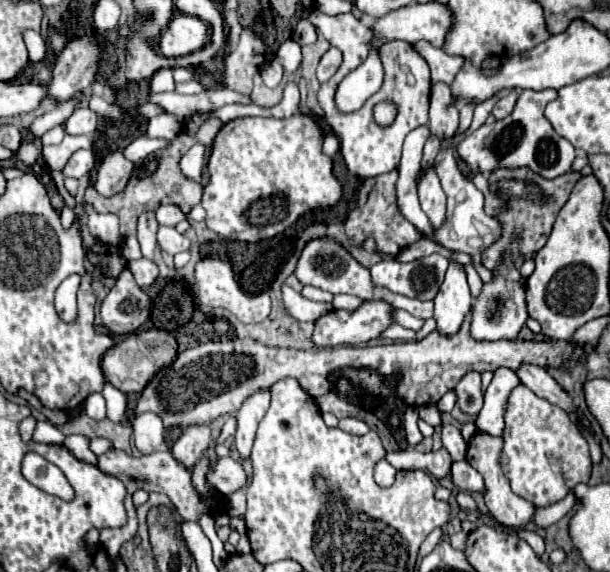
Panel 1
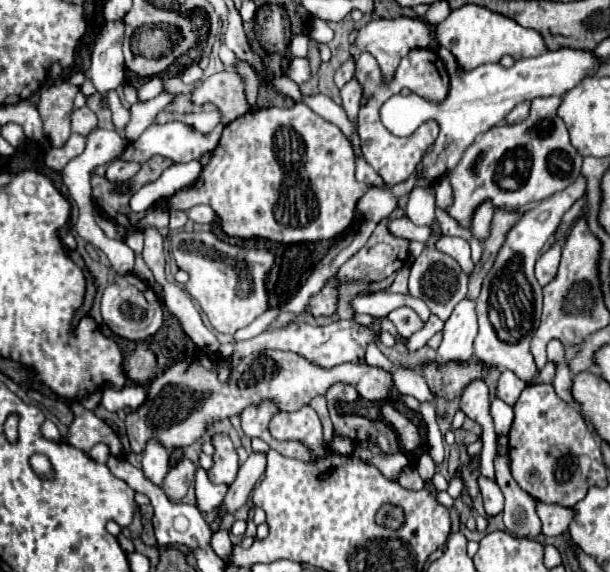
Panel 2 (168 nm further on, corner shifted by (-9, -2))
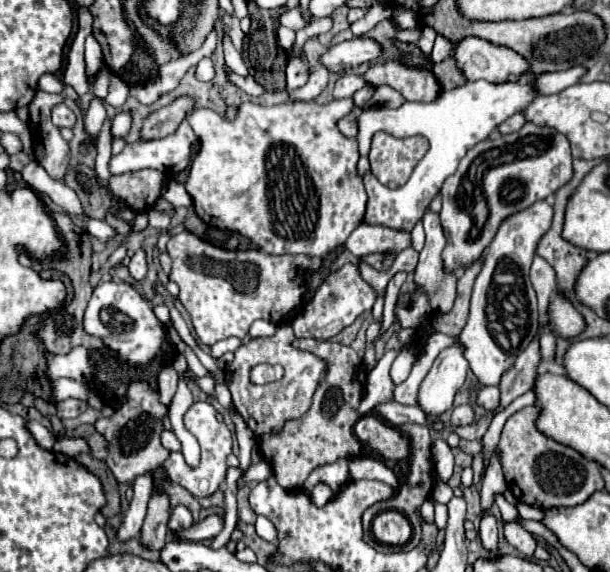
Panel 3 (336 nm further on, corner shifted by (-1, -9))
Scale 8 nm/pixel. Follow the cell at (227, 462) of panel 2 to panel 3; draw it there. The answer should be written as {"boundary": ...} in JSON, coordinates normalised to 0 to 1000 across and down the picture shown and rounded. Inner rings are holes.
{"boundary":[[[326,701],[326,705],[316,705],[310,712],[310,719],[303,722],[300,729],[300,740],[303,740],[303,750],[310,757],[316,757],[330,778],[330,806],[326,813],[316,820],[303,809],[300,802],[300,792],[293,788],[280,788],[277,802],[267,809],[267,820],[270,827],[277,830],[277,837],[284,844],[293,844],[297,851],[303,851],[316,869],[343,869],[349,865],[366,844],[369,844],[369,823],[372,823],[372,795],[379,792],[379,781],[382,781],[382,760],[375,753],[375,747],[356,733],[356,719],[349,715],[346,705],[339,701]]]}

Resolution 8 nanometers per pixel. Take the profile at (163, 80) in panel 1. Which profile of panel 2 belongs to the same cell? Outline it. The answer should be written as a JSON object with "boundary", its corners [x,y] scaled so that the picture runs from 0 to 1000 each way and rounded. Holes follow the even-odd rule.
{"boundary":[[[254,133],[254,136],[248,136],[241,147],[234,147],[234,150],[228,154],[228,175],[248,175],[248,171],[254,171],[257,164],[264,164],[267,154],[270,154],[267,136]]]}

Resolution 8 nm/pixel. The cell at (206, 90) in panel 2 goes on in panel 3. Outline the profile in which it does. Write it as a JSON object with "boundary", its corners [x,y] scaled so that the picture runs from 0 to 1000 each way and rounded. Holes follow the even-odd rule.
{"boundary":[[[293,170],[280,184],[251,194],[234,212],[231,243],[248,247],[248,243],[264,243],[264,240],[280,236],[313,191],[316,191],[316,177],[310,170]]]}

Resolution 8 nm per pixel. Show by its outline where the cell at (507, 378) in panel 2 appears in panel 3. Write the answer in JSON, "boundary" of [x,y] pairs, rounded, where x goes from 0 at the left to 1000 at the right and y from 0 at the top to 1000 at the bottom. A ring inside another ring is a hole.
{"boundary":[[[792,677],[785,687],[782,687],[782,698],[779,698],[782,708],[808,719],[815,715],[815,705],[818,705],[818,677]]]}

